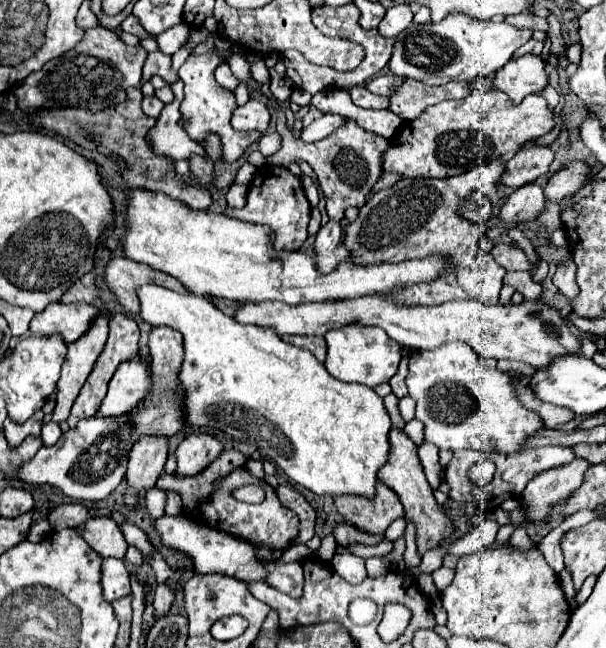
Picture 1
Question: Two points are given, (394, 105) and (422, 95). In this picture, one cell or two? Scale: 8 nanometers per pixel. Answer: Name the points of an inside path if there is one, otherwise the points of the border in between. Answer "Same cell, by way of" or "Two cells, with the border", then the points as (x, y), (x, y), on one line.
Same cell, by way of (399, 98)

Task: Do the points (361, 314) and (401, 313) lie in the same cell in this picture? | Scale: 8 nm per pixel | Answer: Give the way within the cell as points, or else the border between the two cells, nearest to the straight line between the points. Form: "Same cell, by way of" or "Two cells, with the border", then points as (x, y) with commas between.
Same cell, by way of (381, 309)

